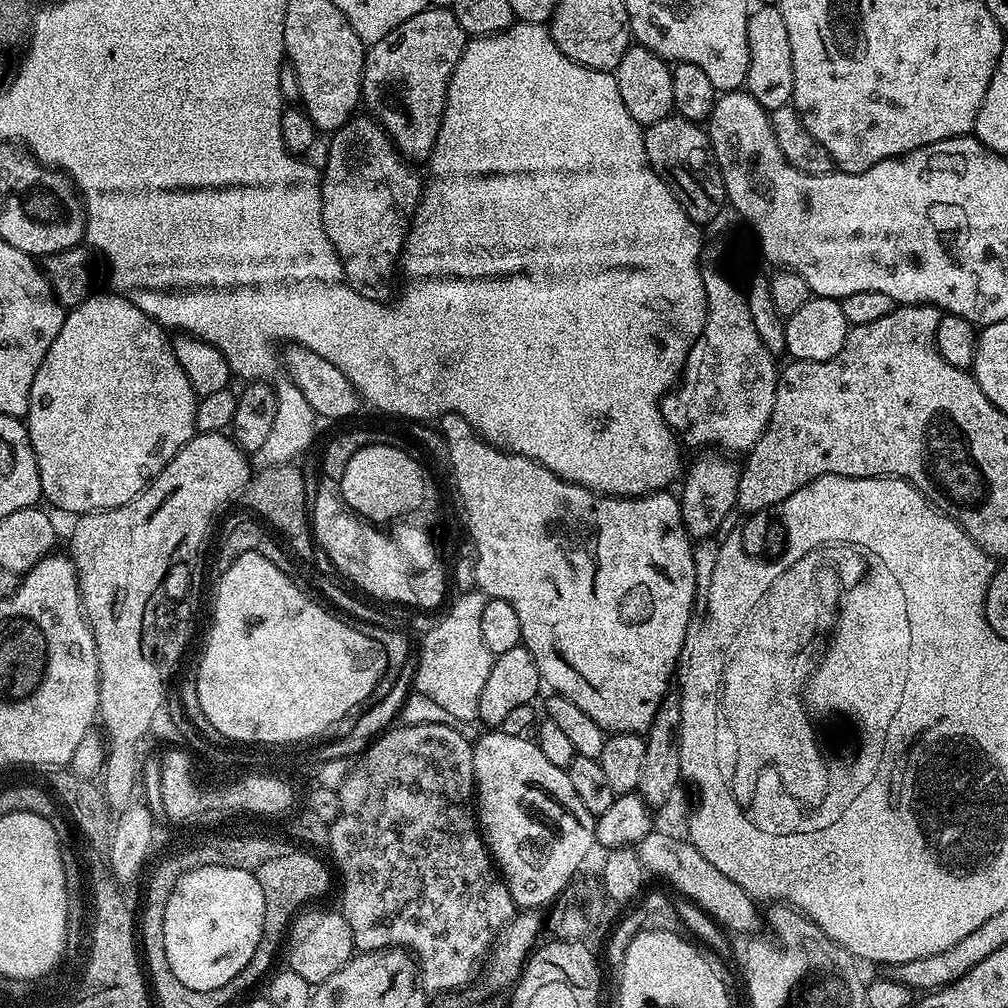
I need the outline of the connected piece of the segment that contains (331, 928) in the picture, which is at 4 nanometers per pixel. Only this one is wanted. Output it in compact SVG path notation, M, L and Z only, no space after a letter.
M315 908L301 911L286 933L286 966L314 986L338 974L338 970L342 970L342 966L346 966L346 962L354 955L352 927L346 922L343 911L331 912L328 908Z

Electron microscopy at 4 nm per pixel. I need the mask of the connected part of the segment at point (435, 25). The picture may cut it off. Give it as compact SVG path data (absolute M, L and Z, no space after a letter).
M447 7L427 8L425 12L414 14L406 22L402 22L386 38L367 49L364 58L364 83L362 100L369 104L371 115L384 127L392 143L409 161L417 162L431 157L435 146L436 135L439 134L440 123L443 121L444 104L447 102L447 88L458 66L460 56L466 43L464 27L458 18Z

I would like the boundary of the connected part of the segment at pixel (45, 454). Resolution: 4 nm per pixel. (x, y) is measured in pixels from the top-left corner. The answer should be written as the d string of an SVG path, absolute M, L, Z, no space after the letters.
M108 292L102 293L101 296L89 295L87 300L76 305L65 315L62 330L58 334L58 338L54 338L42 366L38 366L38 374L34 374L34 382L30 386L26 427L28 440L32 444L32 452L36 455L40 490L45 501L48 499L54 507L61 508L64 512L87 514L106 508L117 508L130 502L152 483L152 479L176 457L178 450L183 448L196 432L198 397L192 391L186 374L182 374L182 366L178 366L178 358L172 352L172 340L169 333L148 317L127 295L117 295L111 296Z

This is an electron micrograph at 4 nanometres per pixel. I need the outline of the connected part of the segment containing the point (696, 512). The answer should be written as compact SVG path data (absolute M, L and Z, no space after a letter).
M708 450L705 456L687 465L686 475L683 477L684 489L680 492L678 503L680 517L689 537L696 542L704 542L719 530L724 524L724 519L731 514L732 508L737 507L738 482L740 481L741 469L736 468L735 459L721 454L716 450Z

